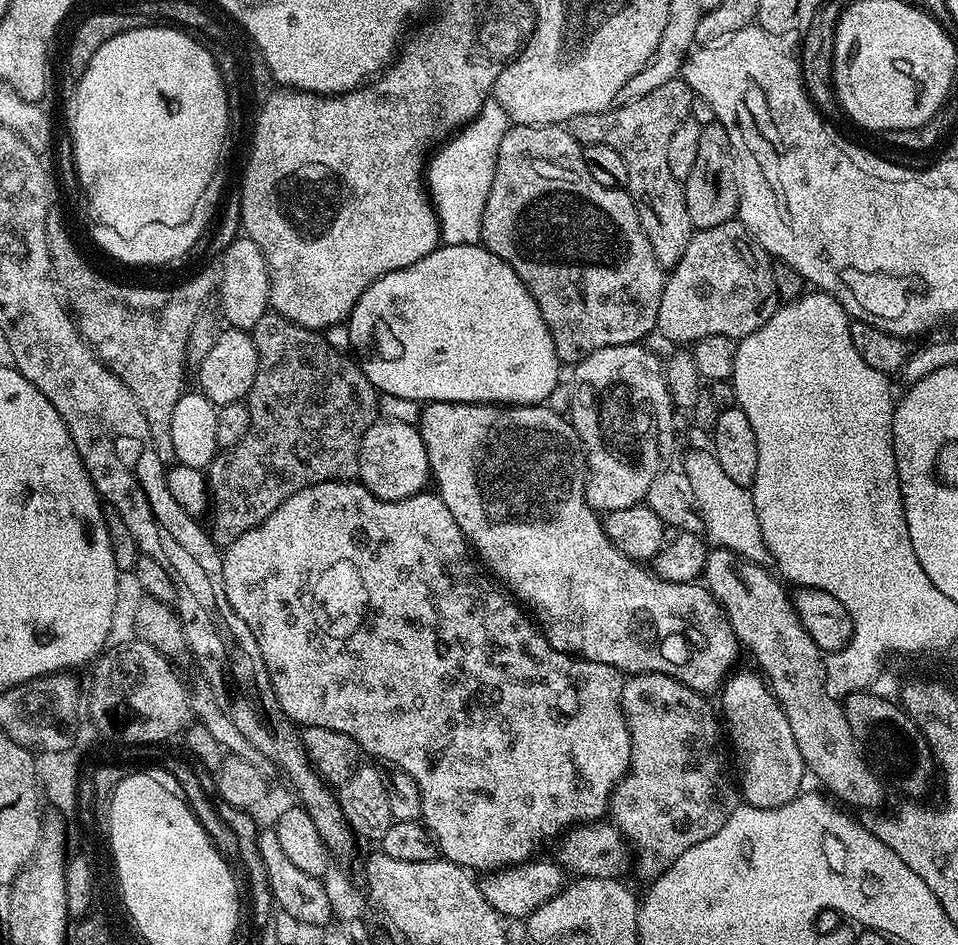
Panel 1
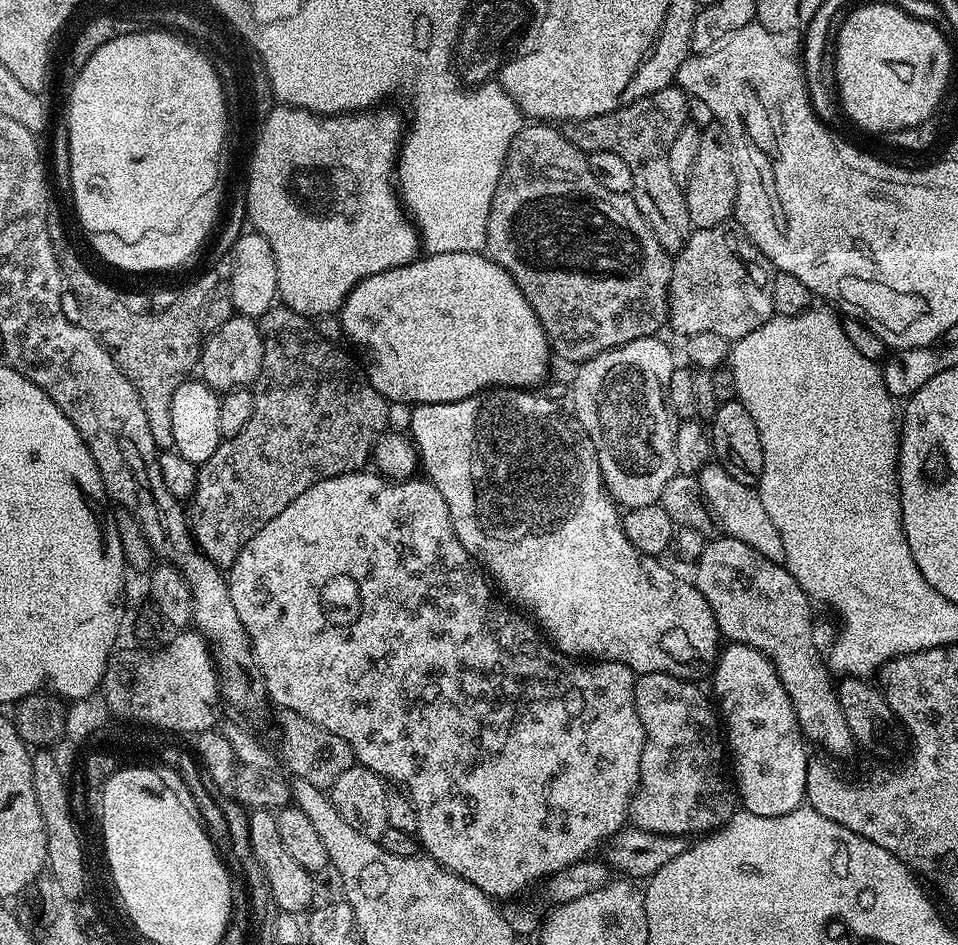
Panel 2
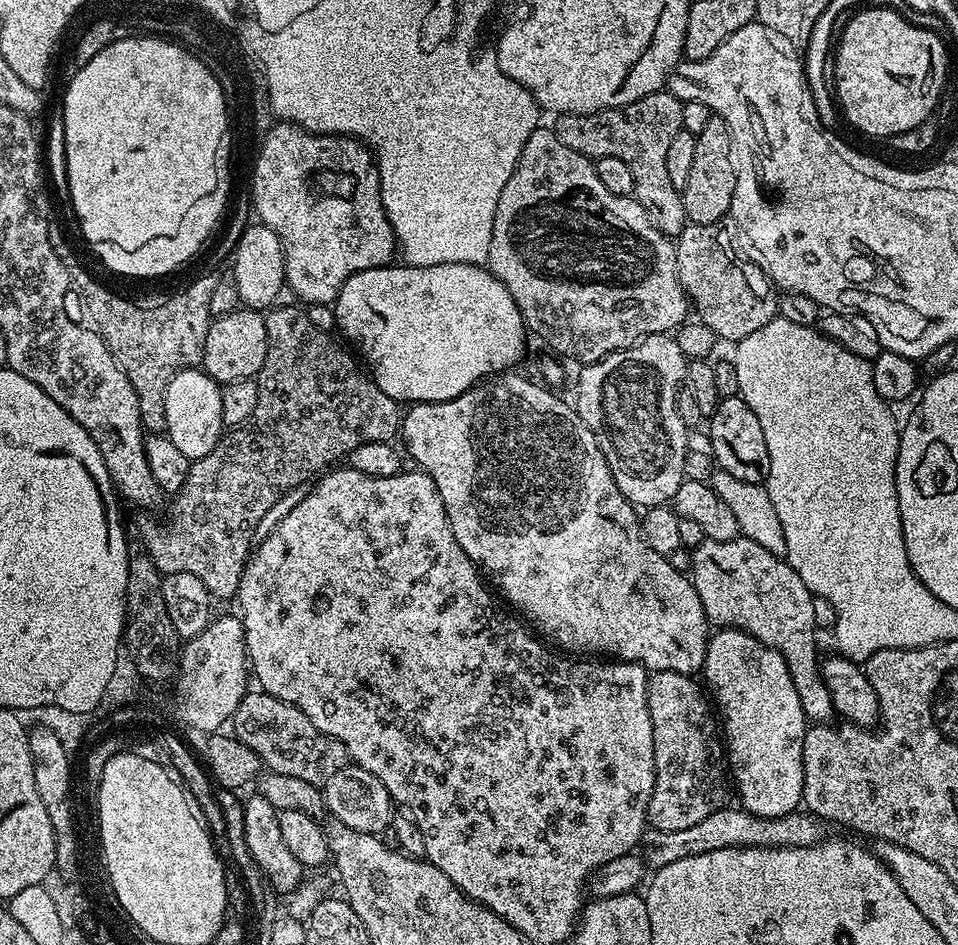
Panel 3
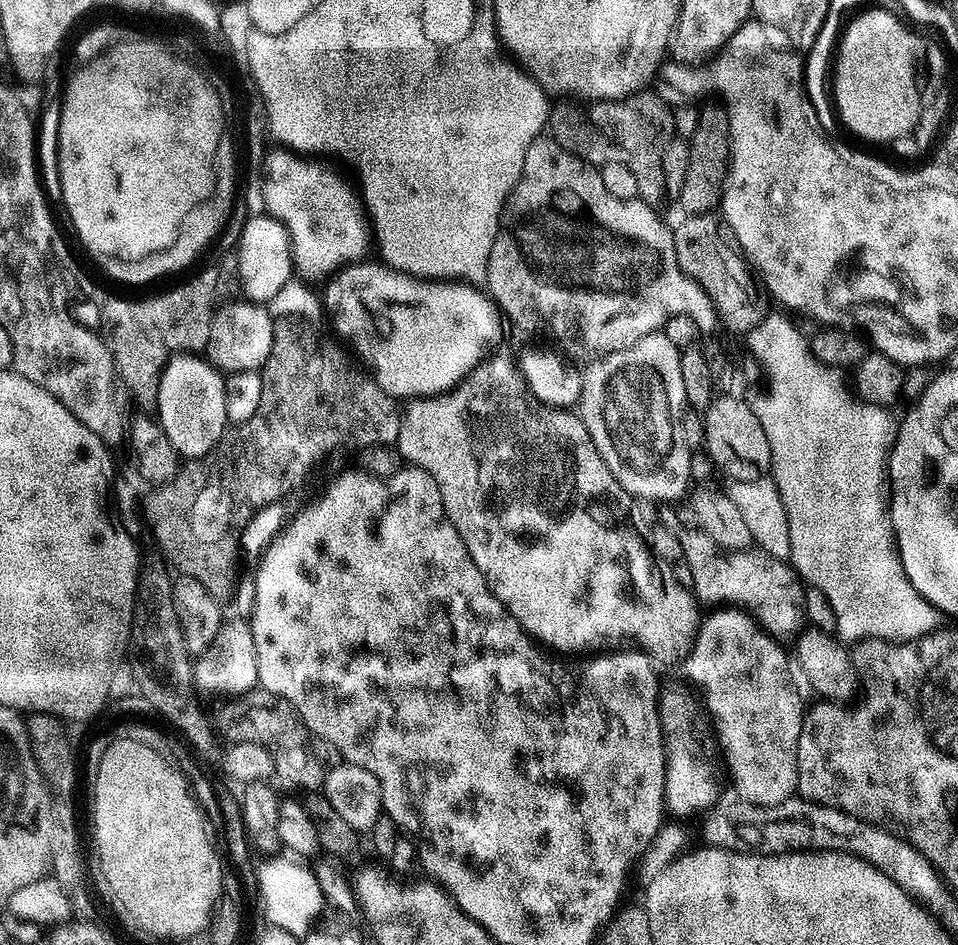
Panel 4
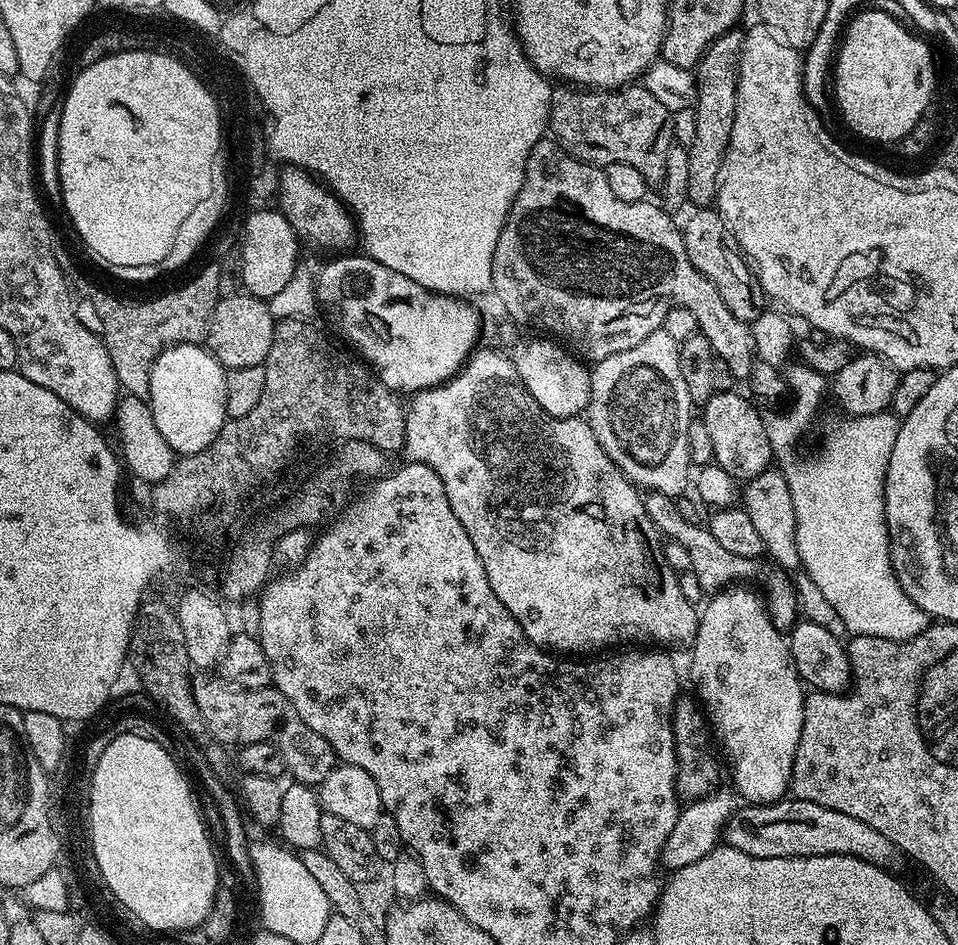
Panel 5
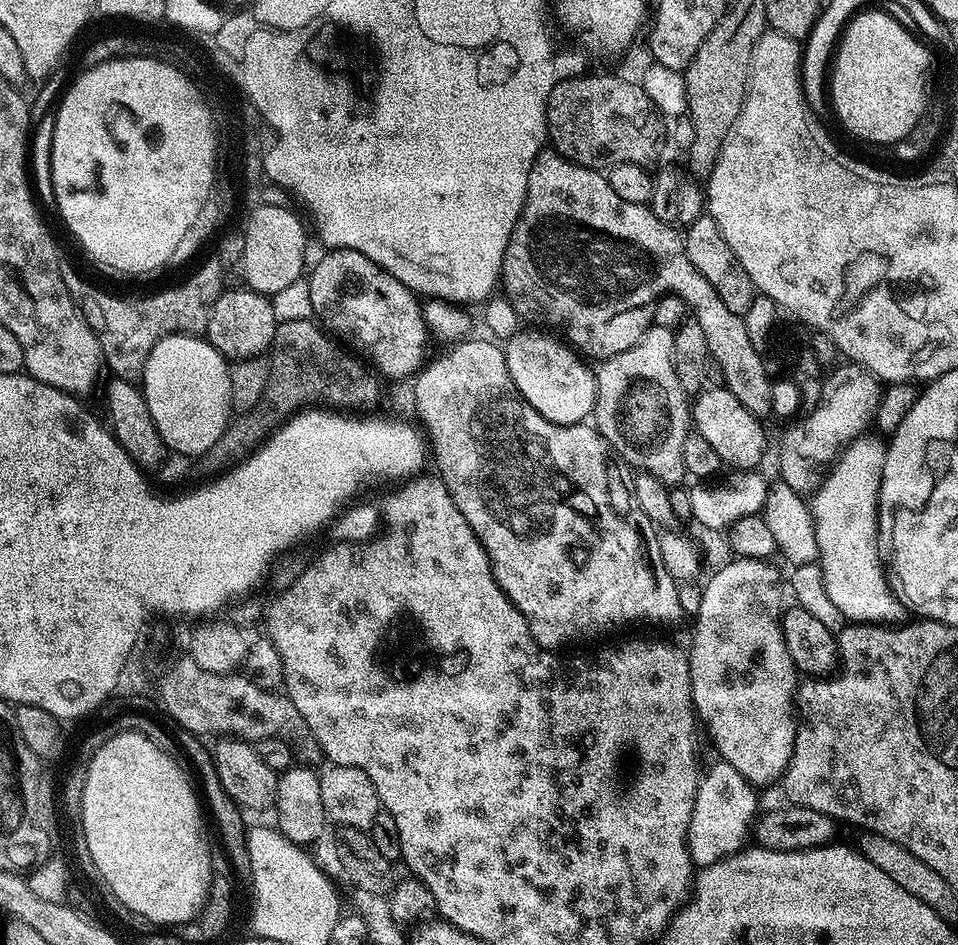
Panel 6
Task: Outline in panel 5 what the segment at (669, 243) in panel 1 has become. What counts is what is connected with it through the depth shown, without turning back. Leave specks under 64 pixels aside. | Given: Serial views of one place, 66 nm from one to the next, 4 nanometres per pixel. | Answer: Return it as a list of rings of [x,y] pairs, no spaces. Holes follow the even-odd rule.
[[[556,86],[548,111],[551,139],[583,164],[607,166],[626,162],[634,166],[649,186],[659,186],[666,174],[666,154],[672,148],[673,113],[650,90],[625,86],[615,90],[585,90],[580,86]]]

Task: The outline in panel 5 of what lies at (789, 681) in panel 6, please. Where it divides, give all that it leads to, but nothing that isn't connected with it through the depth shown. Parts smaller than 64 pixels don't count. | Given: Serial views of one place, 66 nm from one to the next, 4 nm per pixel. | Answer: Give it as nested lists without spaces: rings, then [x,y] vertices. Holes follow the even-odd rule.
[[[732,586],[727,590],[721,590],[711,597],[703,605],[699,613],[700,625],[696,631],[696,638],[690,645],[692,651],[692,680],[696,683],[695,695],[706,713],[706,719],[716,732],[720,735],[720,744],[724,747],[724,752],[728,755],[728,764],[732,767],[732,780],[735,791],[749,805],[770,804],[778,801],[789,791],[792,783],[792,767],[794,766],[794,754],[798,750],[798,738],[802,738],[802,726],[804,725],[804,698],[806,695],[805,685],[802,683],[800,675],[796,673],[796,667],[792,665],[792,651],[788,648],[785,633],[773,626],[772,620],[768,616],[768,609],[765,601],[759,595],[747,592],[747,587]]]

